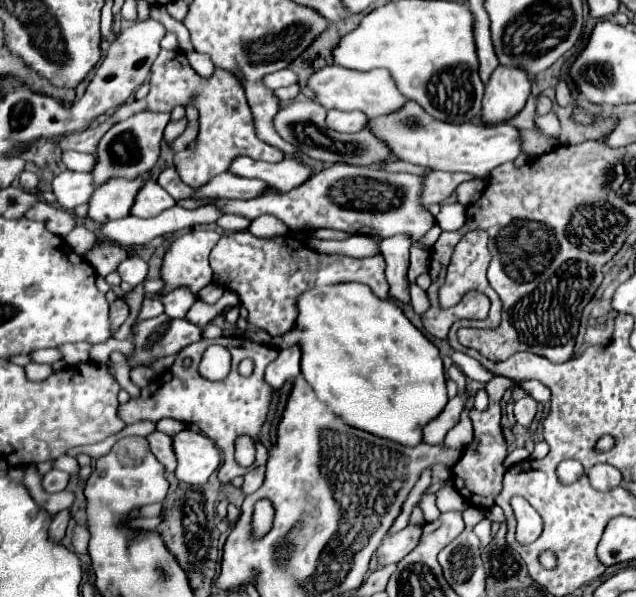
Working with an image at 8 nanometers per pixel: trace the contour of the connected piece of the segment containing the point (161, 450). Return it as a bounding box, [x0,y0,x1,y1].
[146,432,176,472]

